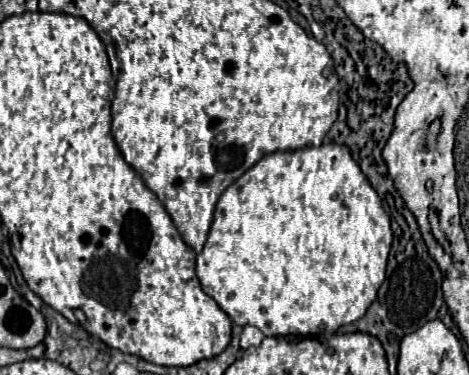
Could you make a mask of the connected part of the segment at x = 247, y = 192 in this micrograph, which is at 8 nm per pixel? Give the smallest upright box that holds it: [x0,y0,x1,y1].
[197,143,393,337]

